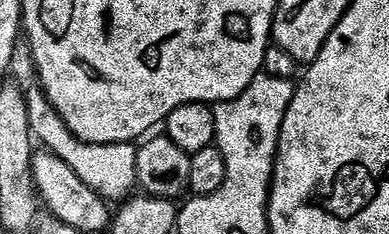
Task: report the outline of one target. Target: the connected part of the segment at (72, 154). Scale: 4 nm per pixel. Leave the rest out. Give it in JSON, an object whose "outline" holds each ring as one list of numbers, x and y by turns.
{"outline":[[41,90,34,91,26,93,27,113,29,114,32,137,38,143,40,141,42,147,61,158,90,189,98,193,104,200,108,202,126,201,138,185,136,178,138,147,134,143,100,145,78,140,65,126,64,120,57,114,55,108,52,108,47,96]]}

